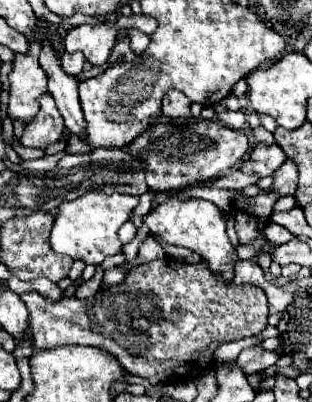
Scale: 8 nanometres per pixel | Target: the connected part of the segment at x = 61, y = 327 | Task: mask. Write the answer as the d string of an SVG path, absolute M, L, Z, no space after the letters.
M169 256L129 270L121 284L107 290L101 288L93 298L87 300L63 298L59 302L51 302L37 292L25 292L21 294L21 300L29 310L29 328L37 350L73 344L99 346L109 350L129 374L145 378L153 386L193 380L215 362L213 354L223 342L261 334L267 328L269 314L267 296L261 288L253 284L237 286L233 282L231 286L223 286L223 282L219 282L219 278L207 270L205 262L187 264Z

